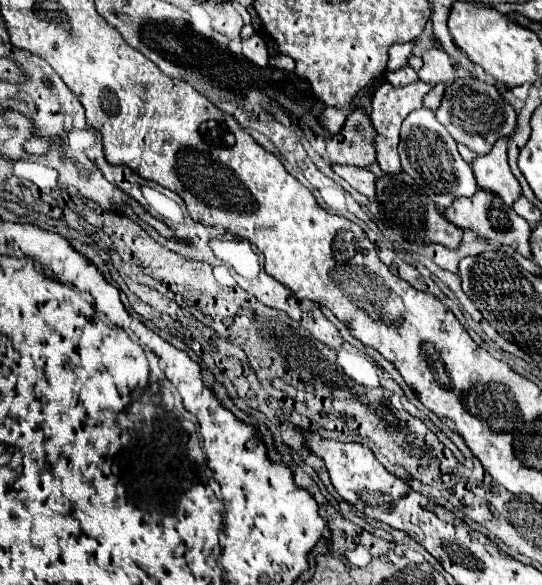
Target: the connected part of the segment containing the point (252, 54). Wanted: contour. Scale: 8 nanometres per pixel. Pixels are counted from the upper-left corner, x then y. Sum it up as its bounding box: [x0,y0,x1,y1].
[243,34,269,66]

